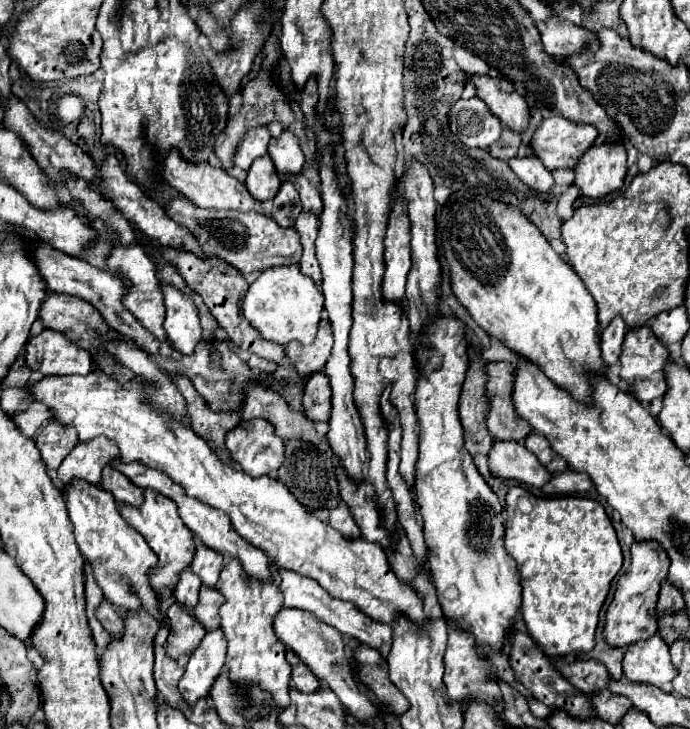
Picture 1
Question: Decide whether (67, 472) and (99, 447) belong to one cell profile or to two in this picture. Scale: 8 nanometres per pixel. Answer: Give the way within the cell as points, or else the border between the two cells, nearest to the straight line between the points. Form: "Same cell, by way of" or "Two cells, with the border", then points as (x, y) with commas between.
Same cell, by way of (96, 453)

